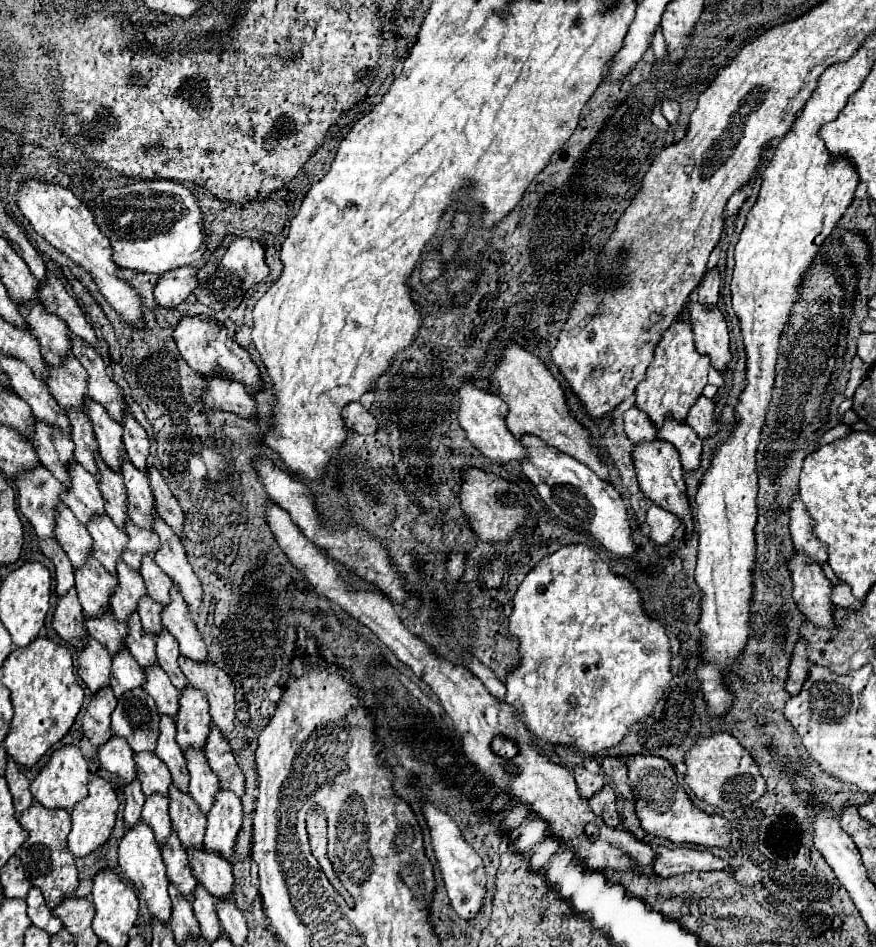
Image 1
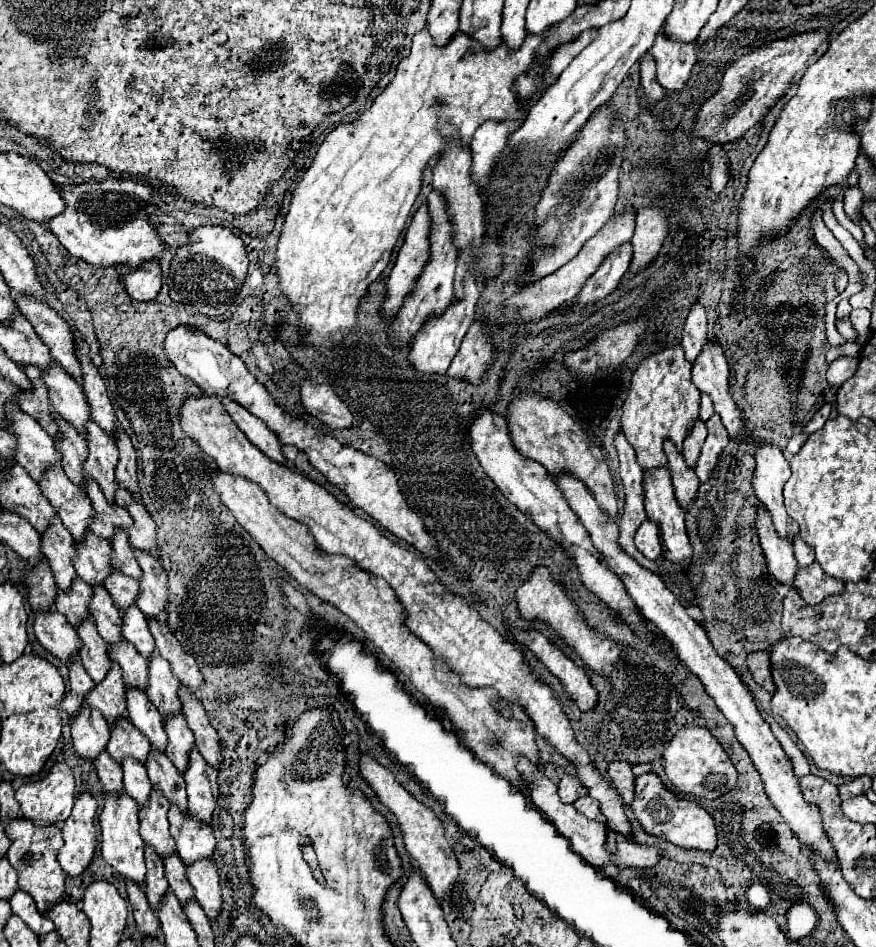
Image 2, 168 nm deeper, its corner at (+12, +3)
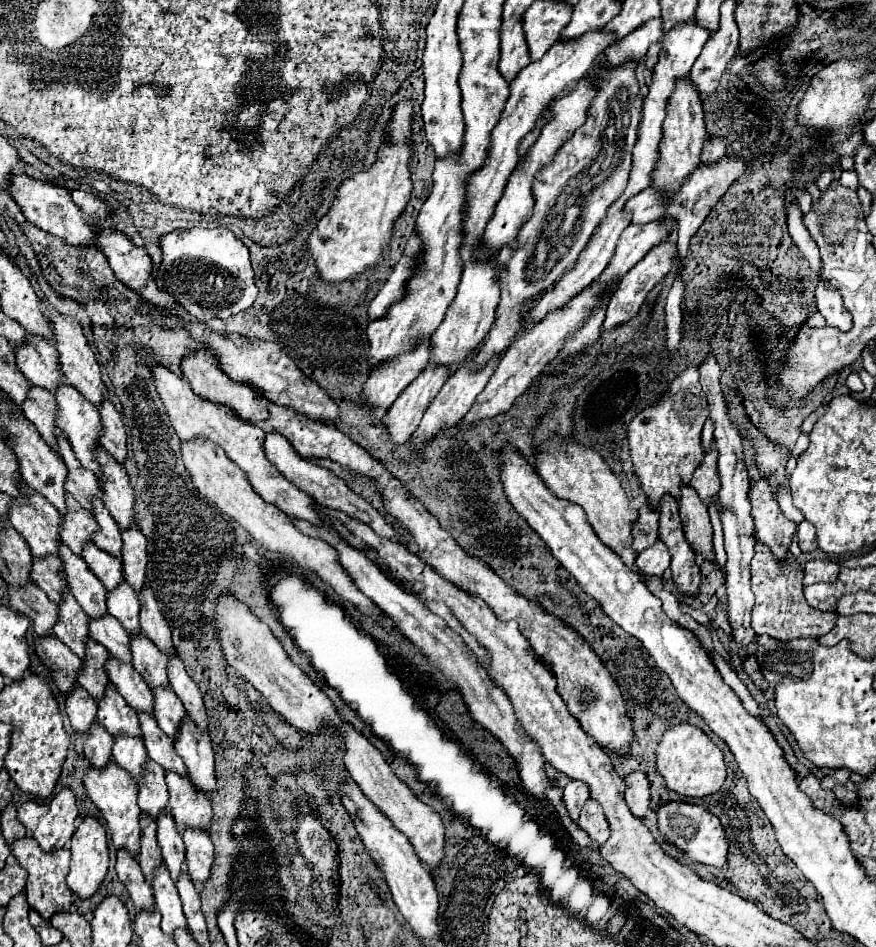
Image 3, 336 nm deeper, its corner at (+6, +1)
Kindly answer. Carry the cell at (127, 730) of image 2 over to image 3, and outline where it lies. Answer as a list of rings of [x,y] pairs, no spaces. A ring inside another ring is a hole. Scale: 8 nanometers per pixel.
[[[113,685],[107,687],[105,697],[99,699],[99,711],[97,721],[113,735],[113,737],[135,737],[141,739],[143,733],[139,729],[139,717],[137,711],[127,705],[127,701],[115,691]]]

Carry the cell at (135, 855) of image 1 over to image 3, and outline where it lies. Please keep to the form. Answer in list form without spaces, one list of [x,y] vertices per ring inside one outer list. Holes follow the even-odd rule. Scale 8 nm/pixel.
[[[111,763],[105,769],[95,769],[95,767],[89,769],[89,773],[85,775],[83,783],[85,783],[89,799],[99,807],[107,827],[111,829],[111,839],[113,839],[115,849],[117,851],[119,849],[127,849],[133,857],[137,857],[137,853],[139,853],[139,839],[141,839],[141,825],[139,825],[141,809],[137,805],[137,793],[139,793],[137,783],[133,783],[129,773],[123,771],[115,763]]]

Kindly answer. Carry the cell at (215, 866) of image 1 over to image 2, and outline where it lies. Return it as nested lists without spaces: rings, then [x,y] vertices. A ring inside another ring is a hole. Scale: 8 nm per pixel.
[[[177,805],[169,807],[169,823],[171,823],[171,835],[175,839],[177,855],[183,859],[185,865],[211,857],[215,849],[215,835],[209,823],[201,823],[197,817],[193,817],[187,811],[183,811]]]

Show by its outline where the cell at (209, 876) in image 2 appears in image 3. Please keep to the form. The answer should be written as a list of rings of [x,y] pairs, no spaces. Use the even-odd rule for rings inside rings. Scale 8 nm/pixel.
[[[187,829],[183,833],[183,843],[187,849],[187,853],[185,853],[187,875],[191,877],[193,883],[205,885],[211,875],[213,855],[215,855],[215,847],[213,847],[209,835],[205,831]]]

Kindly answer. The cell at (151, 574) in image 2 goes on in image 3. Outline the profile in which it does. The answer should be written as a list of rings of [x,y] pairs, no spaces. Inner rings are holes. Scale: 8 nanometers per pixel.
[[[137,527],[121,529],[123,533],[123,573],[127,577],[127,583],[135,589],[135,593],[141,593],[143,585],[147,585],[147,539]]]

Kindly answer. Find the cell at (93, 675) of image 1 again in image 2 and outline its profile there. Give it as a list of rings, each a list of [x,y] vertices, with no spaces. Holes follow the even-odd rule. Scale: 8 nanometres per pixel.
[[[35,611],[33,629],[37,641],[63,663],[69,663],[69,657],[77,653],[77,645],[81,645],[75,629],[59,611]]]

